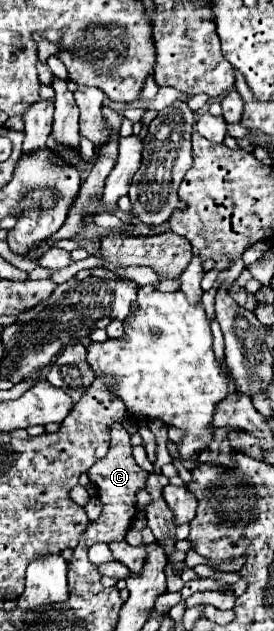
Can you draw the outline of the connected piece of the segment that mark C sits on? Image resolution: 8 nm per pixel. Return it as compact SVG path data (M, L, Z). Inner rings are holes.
M113 423L109 453L87 471L87 477L99 489L97 493L99 493L99 501L103 505L103 513L101 513L99 521L89 523L85 537L125 537L127 529L131 527L131 521L135 519L135 511L137 511L135 495L139 489L145 489L149 473L143 471L135 463L135 459L131 455L131 437L123 429L121 423Z

